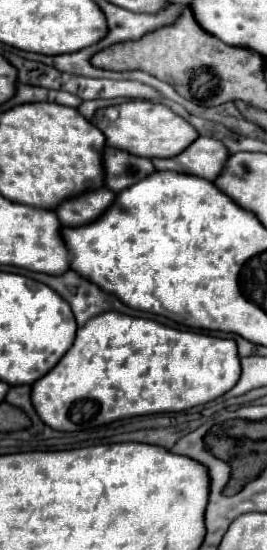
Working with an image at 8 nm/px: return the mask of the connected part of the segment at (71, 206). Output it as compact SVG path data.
M99 189L99 191L89 191L83 193L79 197L73 197L65 203L61 203L57 207L57 217L65 227L75 227L75 225L85 225L97 217L101 217L101 213L105 213L105 209L109 209L109 205L115 201L115 193L111 189Z

